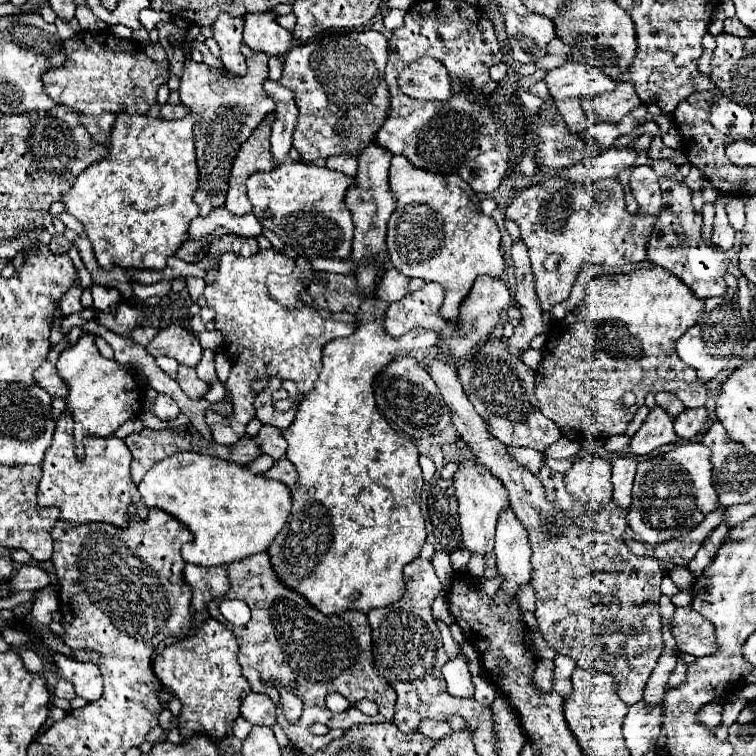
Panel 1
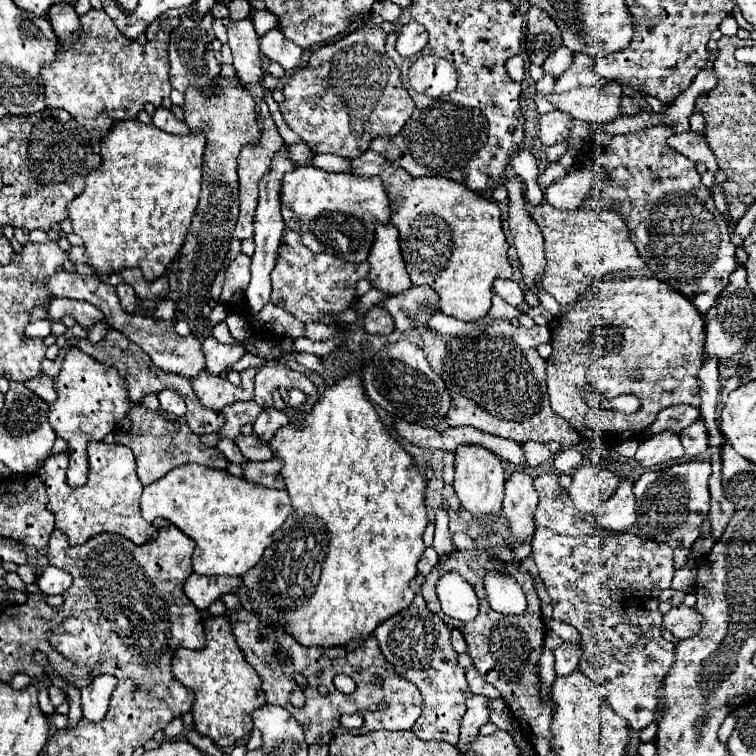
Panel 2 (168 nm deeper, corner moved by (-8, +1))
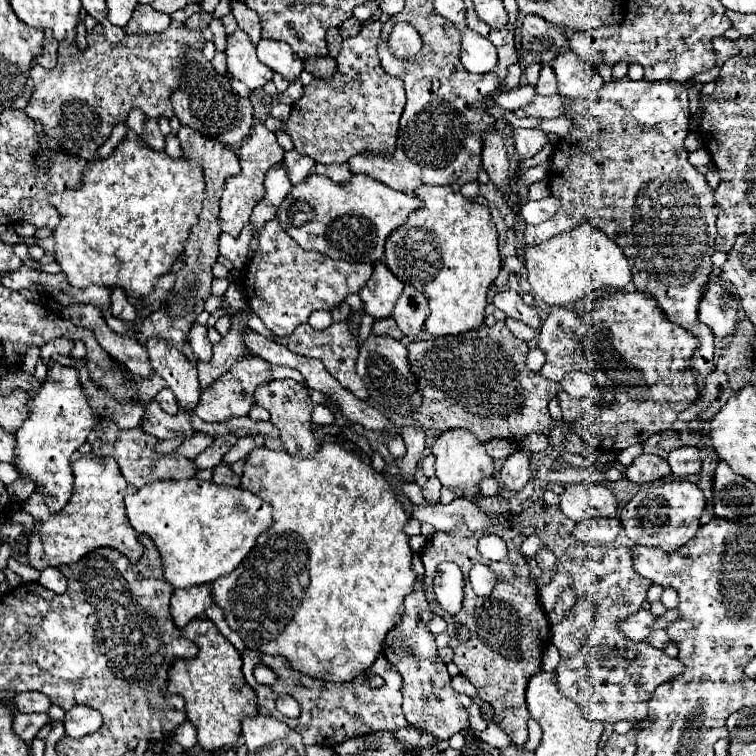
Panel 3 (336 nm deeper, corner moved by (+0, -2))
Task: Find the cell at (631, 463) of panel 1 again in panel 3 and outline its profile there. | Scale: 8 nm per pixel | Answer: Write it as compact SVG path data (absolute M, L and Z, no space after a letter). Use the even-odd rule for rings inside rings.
M593 518L575 526L575 540L589 546L609 546L621 530L619 518Z

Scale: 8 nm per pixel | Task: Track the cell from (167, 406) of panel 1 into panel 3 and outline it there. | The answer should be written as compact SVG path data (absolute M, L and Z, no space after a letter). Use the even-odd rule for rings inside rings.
M163 388L161 392L157 392L155 402L161 406L163 412L167 412L171 416L175 416L179 412L179 404L177 404L177 400L175 400L175 396L173 396L173 392L169 388Z

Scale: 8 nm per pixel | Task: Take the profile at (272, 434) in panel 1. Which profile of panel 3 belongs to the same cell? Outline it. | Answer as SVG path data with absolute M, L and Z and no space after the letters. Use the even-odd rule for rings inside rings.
M234 434L219 436L219 438L215 438L215 442L211 444L211 448L207 448L203 454L199 454L193 462L197 462L197 468L213 468L213 466L217 466L217 464L223 460L225 452L236 442L237 437Z

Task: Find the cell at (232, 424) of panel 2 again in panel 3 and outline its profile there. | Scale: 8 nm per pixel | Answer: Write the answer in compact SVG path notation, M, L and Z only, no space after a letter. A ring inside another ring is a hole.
M195 432L195 434L191 434L191 436L187 436L185 440L183 440L183 444L177 448L177 452L181 454L181 456L185 456L185 458L195 458L195 456L199 456L205 448L209 448L211 444L213 444L213 436L209 436L209 434L205 434L205 432Z

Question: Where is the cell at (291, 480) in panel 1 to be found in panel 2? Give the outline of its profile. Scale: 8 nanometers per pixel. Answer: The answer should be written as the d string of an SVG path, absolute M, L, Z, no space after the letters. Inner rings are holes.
M275 457L269 461L245 461L243 463L243 479L253 481L257 485L265 485L265 487L283 487L283 479L279 477L279 469L281 469L281 461L277 461Z

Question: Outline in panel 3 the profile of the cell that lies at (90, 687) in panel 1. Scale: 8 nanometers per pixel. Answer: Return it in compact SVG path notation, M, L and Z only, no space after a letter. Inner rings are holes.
M75 704L63 718L65 734L69 738L81 738L101 728L101 714L85 704Z

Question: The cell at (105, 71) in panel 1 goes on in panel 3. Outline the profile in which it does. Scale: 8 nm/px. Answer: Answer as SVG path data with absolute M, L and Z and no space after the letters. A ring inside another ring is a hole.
M171 22L171 26L165 32L127 36L125 44L111 44L103 34L101 24L97 24L91 32L87 32L85 50L79 50L75 42L61 42L57 66L53 70L47 70L39 64L31 68L35 90L31 94L29 104L25 106L25 114L31 116L41 126L41 130L47 136L53 136L67 152L73 152L75 156L81 156L87 162L91 162L97 150L111 136L113 126L117 122L125 122L133 106L141 108L149 118L159 118L159 116L171 118L173 116L173 106L169 98L171 98L173 88L177 88L177 72L179 72L181 56L185 54L185 44L201 50L203 42L205 38L201 32L185 30L183 22Z

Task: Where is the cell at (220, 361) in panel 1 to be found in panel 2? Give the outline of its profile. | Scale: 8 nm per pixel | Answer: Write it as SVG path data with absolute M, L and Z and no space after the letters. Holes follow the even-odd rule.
M221 439L219 441L219 445L217 445L217 449L231 461L231 463L245 463L245 457L241 455L241 451L235 447L235 443L231 441L231 439Z

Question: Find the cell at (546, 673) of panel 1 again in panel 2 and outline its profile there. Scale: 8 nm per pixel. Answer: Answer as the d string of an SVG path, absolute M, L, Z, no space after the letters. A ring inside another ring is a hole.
M563 643L553 653L555 653L555 673L557 675L569 675L579 665L581 643Z

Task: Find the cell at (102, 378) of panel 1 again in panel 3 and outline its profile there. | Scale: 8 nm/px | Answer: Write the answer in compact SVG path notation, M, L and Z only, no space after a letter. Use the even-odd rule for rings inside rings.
M53 364L47 372L47 380L39 388L37 396L31 400L31 414L17 430L17 462L15 468L19 474L27 474L35 480L37 486L45 488L45 500L51 512L59 512L73 492L73 472L69 458L71 454L87 440L89 432L97 424L97 414L89 406L89 398L79 380L75 368Z

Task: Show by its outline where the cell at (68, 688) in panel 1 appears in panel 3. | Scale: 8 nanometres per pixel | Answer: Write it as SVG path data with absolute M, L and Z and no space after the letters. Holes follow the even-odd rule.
M41 692L17 694L15 704L21 712L47 712L51 708L51 700Z

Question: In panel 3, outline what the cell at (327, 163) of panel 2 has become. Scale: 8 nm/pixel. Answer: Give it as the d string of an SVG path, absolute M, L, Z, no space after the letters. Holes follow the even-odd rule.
M293 150L293 152L285 154L285 164L287 164L287 172L289 172L291 182L297 184L297 182L305 180L305 178L311 174L311 170L313 170L313 166L315 166L317 162L313 162L313 160L307 158L307 156L301 156L301 154L297 154L297 152Z

